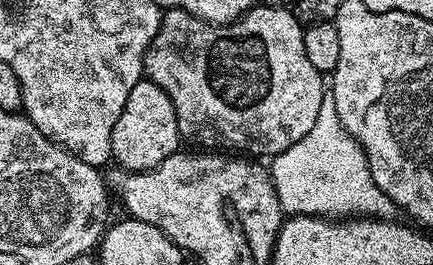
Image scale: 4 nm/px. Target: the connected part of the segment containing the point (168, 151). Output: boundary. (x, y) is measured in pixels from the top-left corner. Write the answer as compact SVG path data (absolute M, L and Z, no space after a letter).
M143 78L131 89L131 94L127 94L123 114L119 114L119 122L115 122L115 130L111 130L111 150L116 167L126 172L146 172L159 166L168 156L178 151L181 143L181 131L175 118L175 106L171 106L171 98L167 98L165 91L155 86L155 82Z

